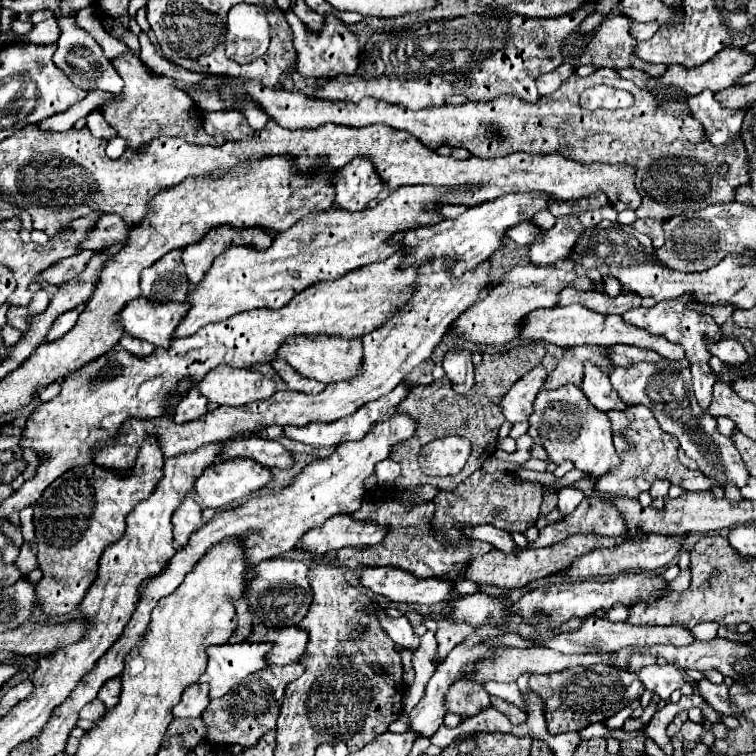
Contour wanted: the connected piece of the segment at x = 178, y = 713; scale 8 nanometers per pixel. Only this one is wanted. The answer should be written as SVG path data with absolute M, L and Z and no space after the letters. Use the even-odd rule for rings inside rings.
M192 683L184 693L182 701L174 707L174 717L200 717L204 709L208 707L210 697L208 697L208 685L202 683Z

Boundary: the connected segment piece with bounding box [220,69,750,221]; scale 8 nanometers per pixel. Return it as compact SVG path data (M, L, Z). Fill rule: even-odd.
M598 69L592 77L582 79L574 73L568 81L562 83L562 89L540 97L536 103L522 101L514 95L502 95L492 101L464 103L458 107L426 107L418 111L372 97L366 97L360 103L324 101L286 89L268 89L260 85L260 81L232 81L230 85L222 85L220 93L228 105L236 103L240 95L250 97L286 129L316 129L326 123L348 127L386 123L388 127L416 135L430 149L442 143L450 143L454 147L462 145L478 157L498 157L516 151L538 155L560 151L562 155L580 163L628 163L636 167L636 189L642 195L642 205L636 209L640 219L650 217L666 221L674 215L694 213L706 205L728 203L734 199L734 187L746 185L750 179L750 161L742 139L736 141L736 145L714 147L706 139L700 121L688 117L688 109L684 109L680 101L666 101L656 105L654 95L648 89L640 89L632 81L620 79L614 69ZM594 83L624 87L634 95L634 105L616 111L584 111L578 105L578 95ZM492 129L500 129L502 139L496 139ZM722 163L728 165L726 175L718 173Z

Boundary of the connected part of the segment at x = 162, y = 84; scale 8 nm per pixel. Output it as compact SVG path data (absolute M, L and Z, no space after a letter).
M130 51L112 61L118 75L124 79L124 91L114 97L114 101L102 105L102 113L110 127L116 131L118 137L128 141L128 151L140 151L144 145L150 145L156 137L162 135L176 135L188 139L190 143L206 143L206 145L222 145L224 141L210 137L204 133L202 127L202 113L192 97L174 87L174 81L168 77L152 77L144 63L134 57Z

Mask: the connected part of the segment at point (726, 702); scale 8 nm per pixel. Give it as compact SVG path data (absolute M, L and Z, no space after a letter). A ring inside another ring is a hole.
M706 679L698 681L698 693L700 693L714 709L725 716L733 716L739 719L742 712L738 711L737 707L730 701L728 691L729 687L726 687L726 685L714 685L714 683L706 681Z

